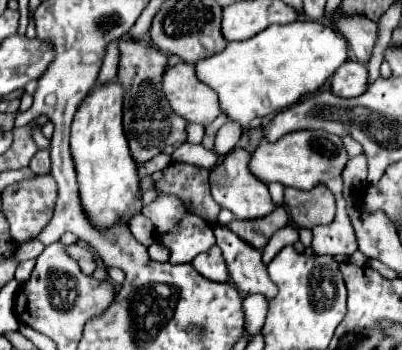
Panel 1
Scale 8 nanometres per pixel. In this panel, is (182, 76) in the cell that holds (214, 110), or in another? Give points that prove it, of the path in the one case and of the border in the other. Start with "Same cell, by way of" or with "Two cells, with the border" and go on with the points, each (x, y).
Same cell, by way of (194, 93)

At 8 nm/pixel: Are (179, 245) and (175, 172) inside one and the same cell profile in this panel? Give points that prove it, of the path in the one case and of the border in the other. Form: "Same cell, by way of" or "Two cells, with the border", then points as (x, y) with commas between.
Two cells, with the border (159, 194), (176, 195), (184, 203), (186, 211), (196, 214), (206, 223), (213, 226)

